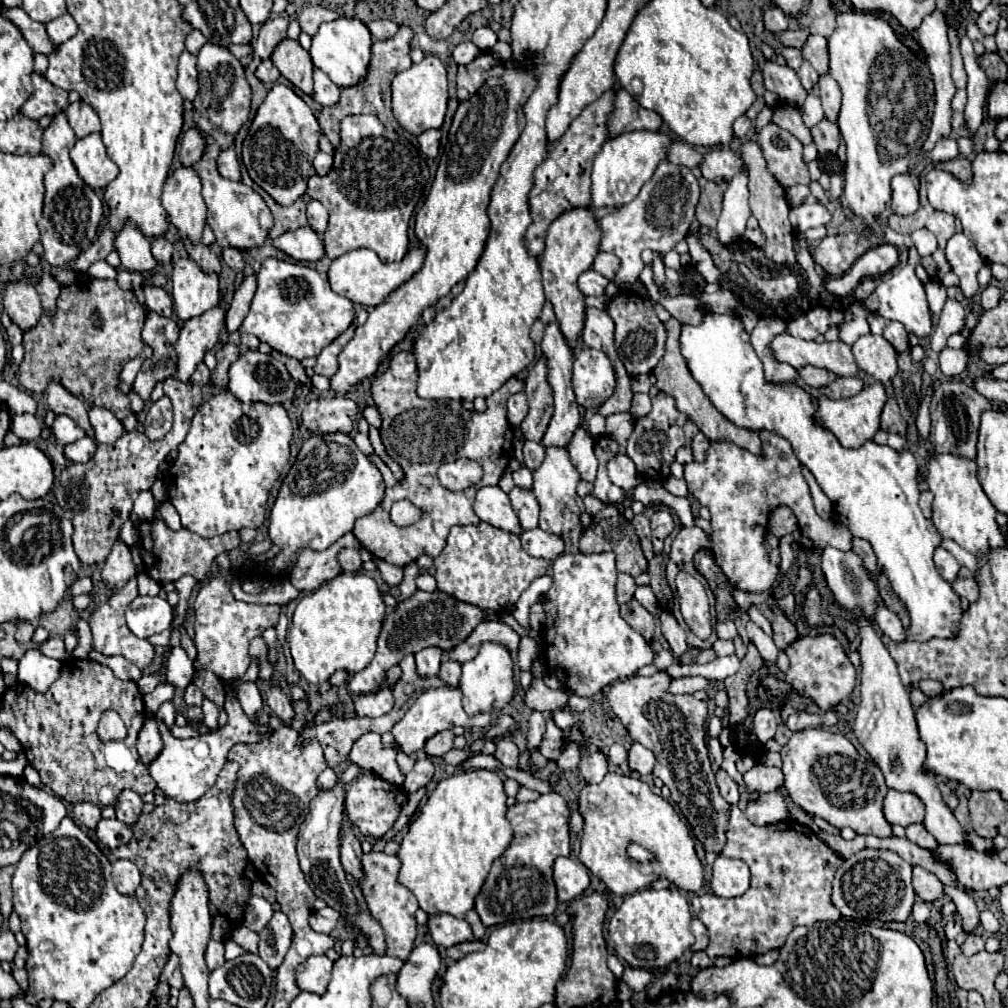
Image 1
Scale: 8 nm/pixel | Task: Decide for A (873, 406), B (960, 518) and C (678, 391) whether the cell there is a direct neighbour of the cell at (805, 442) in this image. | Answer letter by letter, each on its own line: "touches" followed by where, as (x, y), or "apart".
A: touches (830, 431)
B: touches (936, 528)
C: touches (704, 391)

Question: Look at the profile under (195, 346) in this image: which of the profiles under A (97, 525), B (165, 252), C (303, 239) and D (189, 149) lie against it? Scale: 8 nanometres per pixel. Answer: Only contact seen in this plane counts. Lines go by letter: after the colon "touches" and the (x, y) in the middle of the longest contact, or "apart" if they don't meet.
A: touches (180, 379)
B: apart
C: apart
D: apart

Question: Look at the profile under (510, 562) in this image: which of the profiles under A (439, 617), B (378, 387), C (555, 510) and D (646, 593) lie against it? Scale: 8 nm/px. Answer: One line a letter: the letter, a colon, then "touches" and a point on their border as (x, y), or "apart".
A: touches (460, 600)
B: touches (449, 532)
C: apart
D: apart

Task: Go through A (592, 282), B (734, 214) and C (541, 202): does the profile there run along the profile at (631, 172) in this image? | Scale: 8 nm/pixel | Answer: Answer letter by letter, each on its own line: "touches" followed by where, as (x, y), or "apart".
A: apart
B: apart
C: touches (591, 172)

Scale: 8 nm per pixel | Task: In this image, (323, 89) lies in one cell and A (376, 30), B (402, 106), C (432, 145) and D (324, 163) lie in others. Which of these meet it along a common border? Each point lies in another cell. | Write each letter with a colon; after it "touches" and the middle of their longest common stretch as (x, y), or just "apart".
A: apart
B: apart
C: apart
D: apart

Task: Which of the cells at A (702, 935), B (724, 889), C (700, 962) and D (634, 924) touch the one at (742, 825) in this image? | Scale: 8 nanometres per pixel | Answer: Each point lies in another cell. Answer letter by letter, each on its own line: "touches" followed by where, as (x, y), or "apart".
A: touches (706, 929)
B: touches (750, 877)
C: touches (708, 955)
D: touches (690, 907)

